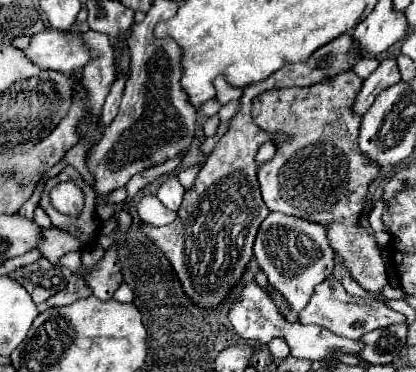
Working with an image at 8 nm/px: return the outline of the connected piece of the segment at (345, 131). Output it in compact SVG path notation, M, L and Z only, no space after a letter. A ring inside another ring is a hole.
M347 71L313 87L265 91L253 99L251 117L261 129L293 135L289 143L279 143L275 157L257 171L269 211L305 217L323 225L333 251L343 257L353 279L367 293L381 299L388 275L373 235L359 225L359 211L363 209L367 189L379 175L377 165L365 159L357 147L361 117L353 115L351 105L361 85L363 79L355 71Z

